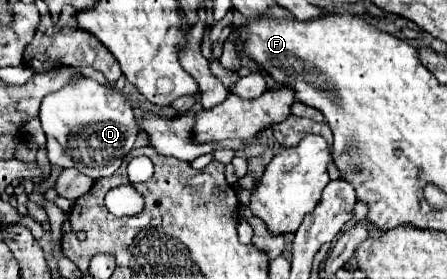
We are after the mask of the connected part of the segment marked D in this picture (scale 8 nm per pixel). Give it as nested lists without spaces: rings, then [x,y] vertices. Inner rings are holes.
[[[89,77],[47,95],[41,103],[39,117],[47,135],[47,155],[51,165],[61,169],[75,167],[85,175],[91,175],[91,179],[113,175],[123,157],[131,151],[139,131],[131,103],[125,95],[115,87],[99,85]]]

